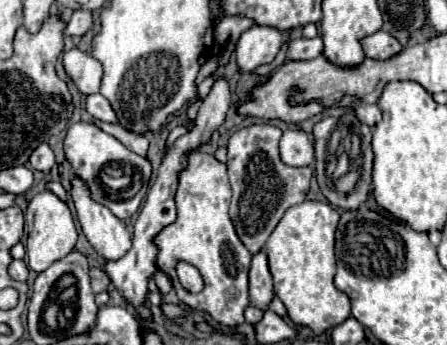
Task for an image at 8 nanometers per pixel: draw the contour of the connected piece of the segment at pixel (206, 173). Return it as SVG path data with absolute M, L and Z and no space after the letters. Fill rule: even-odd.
M197 149L189 151L187 163L179 171L179 185L175 193L177 219L175 223L163 227L163 231L157 233L155 245L159 249L157 269L161 269L171 279L179 301L193 311L209 313L221 325L237 327L245 321L243 309L249 305L247 273L249 273L251 253L237 237L235 227L229 219L229 201L231 201L231 185L227 179L227 167L213 155L201 153ZM179 259L199 269L205 281L201 293L189 293L179 285L179 279L175 277L175 261Z

